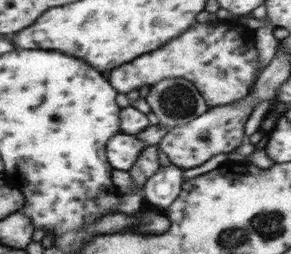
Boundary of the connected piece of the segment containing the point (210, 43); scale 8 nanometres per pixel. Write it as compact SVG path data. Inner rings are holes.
M206 24L194 26L194 30L186 30L182 38L174 38L174 42L166 42L166 46L154 50L152 54L142 54L134 62L126 62L126 66L118 66L109 70L110 86L118 93L126 94L141 86L152 86L165 78L184 78L189 80L200 93L207 106L216 107L233 104L243 100L248 94L248 86L260 72L256 62L254 38L244 28L214 24L212 28Z

